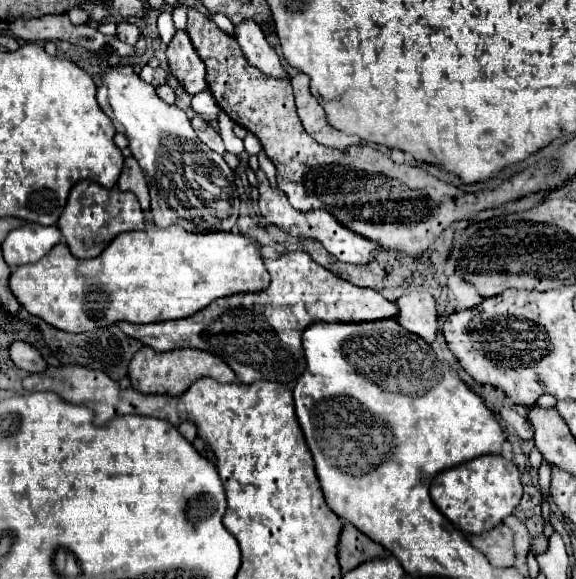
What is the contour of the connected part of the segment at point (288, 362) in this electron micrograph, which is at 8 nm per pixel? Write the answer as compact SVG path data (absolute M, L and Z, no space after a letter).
M304 251L284 253L278 261L266 259L264 263L272 277L272 283L262 293L244 293L244 295L238 293L232 297L224 297L222 301L214 301L206 309L198 311L196 315L192 315L188 319L180 319L180 321L160 321L156 325L154 323L152 325L136 325L136 323L132 325L132 323L120 321L118 327L128 337L142 341L144 345L152 347L154 351L172 351L172 349L180 349L180 347L194 347L194 349L208 351L208 353L224 359L238 375L238 381L246 383L246 385L254 383L254 381L276 381L276 383L284 383L288 389L292 389L296 385L296 379L304 373L302 361L306 363L306 359L304 359L304 349L302 349L302 331L308 325L318 323L318 321L364 323L364 321L376 321L376 319L392 319L398 313L398 307L394 303L390 303L388 299L384 299L378 291L356 287L356 285L336 277L322 265L314 263L312 257Z

